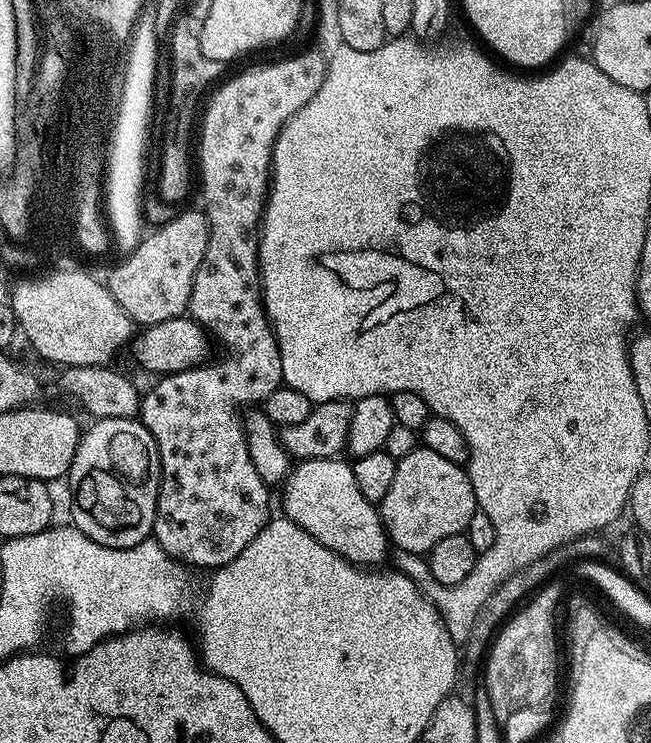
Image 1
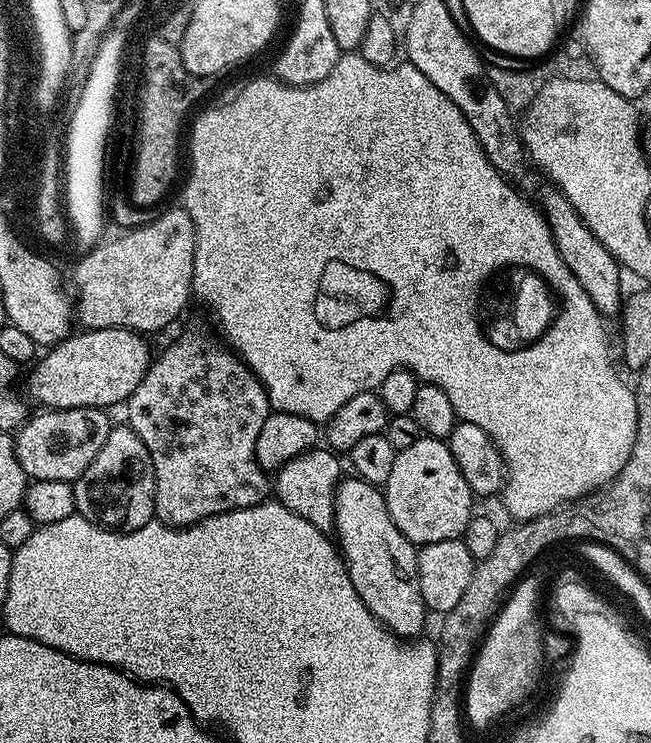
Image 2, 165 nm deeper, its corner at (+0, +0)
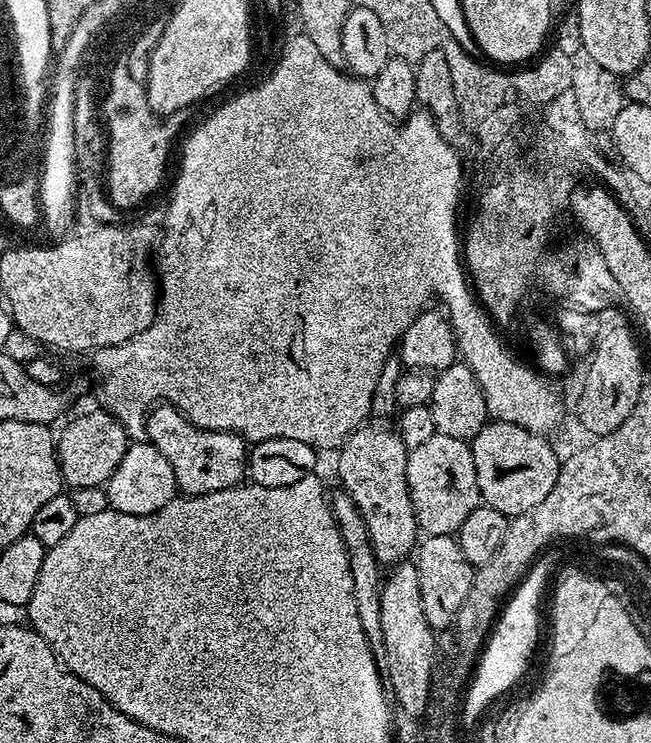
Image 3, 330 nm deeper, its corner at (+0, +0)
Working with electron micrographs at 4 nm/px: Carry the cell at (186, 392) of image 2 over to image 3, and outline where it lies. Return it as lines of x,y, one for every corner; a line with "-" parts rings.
163,402
157,403
147,413
143,435
147,443
153,444
162,454
162,458
170,464
176,479
177,489
185,496
201,496
202,494
214,494
214,490
226,490
241,483
246,476
246,441
242,436
236,436
233,432
215,432
206,430
191,424
177,408

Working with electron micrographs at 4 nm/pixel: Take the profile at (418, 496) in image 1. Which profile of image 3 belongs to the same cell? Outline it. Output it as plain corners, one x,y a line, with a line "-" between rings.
439,434
426,438
426,442
422,442
422,446
411,449
408,454
408,461
406,462
406,482
408,483
408,500
412,503
412,514
416,519
416,527
425,536
450,536
459,533
462,522
474,511
474,509
481,507
482,501
480,498
480,491
476,482
476,475
474,474
474,466
472,465
472,450
465,441
458,438
450,438
449,436
441,436

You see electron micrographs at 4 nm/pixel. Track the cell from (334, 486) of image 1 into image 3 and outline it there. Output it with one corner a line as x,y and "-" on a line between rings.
401,562
391,569
392,572
388,577
383,577
382,583
379,585
379,599
380,599
380,612
381,612
381,624
382,624
382,635
383,645
385,647
385,660
382,663
384,669
388,671
388,678
386,674
386,684
392,687
392,692
396,695
396,700
400,703
400,708
404,712
409,712
410,715
419,717
423,713
424,709
428,707
428,691
432,688
432,673
434,671
434,661
437,659
438,653
436,650
436,638
437,633
433,629
429,628
426,618
422,614
422,604
420,602
420,591
418,590
417,574
416,569
411,563

